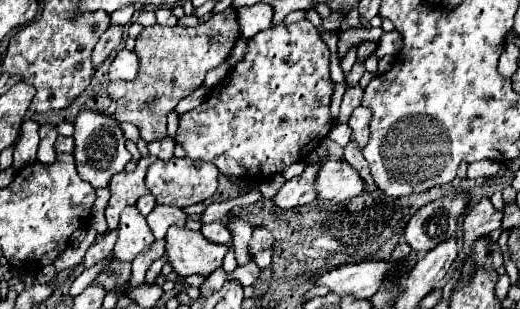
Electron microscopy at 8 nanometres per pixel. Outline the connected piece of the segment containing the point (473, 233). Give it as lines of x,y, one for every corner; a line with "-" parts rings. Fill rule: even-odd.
484,196
472,210
470,214
464,218
464,252
470,254
472,242
480,236
484,236
486,232
492,232
496,228
500,228
502,224
502,210
496,210
490,202
488,196

